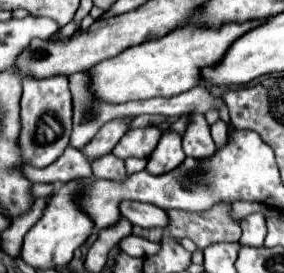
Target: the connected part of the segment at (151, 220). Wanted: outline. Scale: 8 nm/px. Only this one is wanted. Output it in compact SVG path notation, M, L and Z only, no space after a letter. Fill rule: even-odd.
M122 200L120 216L126 218L132 226L142 226L142 228L154 228L154 226L164 228L166 226L166 212L158 206L150 206L144 202Z

